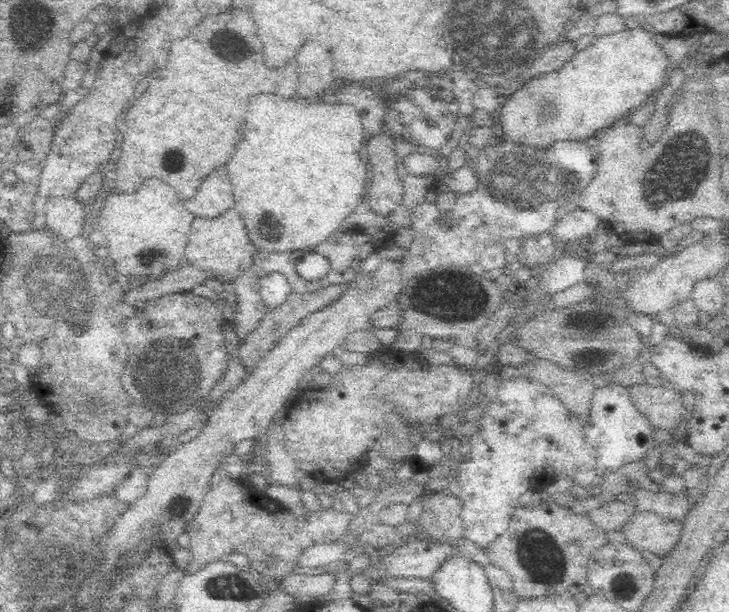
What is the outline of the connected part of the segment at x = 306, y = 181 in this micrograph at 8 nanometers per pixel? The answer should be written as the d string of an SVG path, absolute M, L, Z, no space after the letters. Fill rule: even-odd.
M256 94L250 98L248 110L246 110L246 126L244 126L244 132L242 132L238 146L234 148L234 152L228 160L228 170L230 170L230 180L234 186L234 206L242 214L242 220L248 228L248 234L256 246L266 248L266 250L282 250L282 252L294 250L294 248L308 248L308 246L322 242L326 236L330 236L334 230L338 230L342 220L358 206L358 202L364 194L367 164L360 162L362 134L365 133L362 130L362 122L360 122L360 112L352 104L346 104L346 102L344 104L328 104L328 102L300 104L292 98L284 98L278 94Z

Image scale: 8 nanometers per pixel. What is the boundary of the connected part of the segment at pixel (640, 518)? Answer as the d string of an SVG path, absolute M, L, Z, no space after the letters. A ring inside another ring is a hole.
M637 509L618 528L618 532L630 548L639 553L649 551L664 558L678 540L681 526L682 524L664 521L655 512Z

